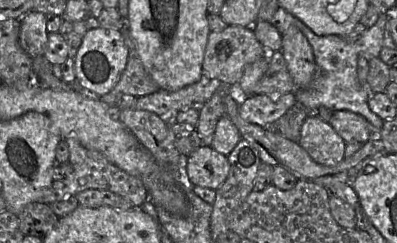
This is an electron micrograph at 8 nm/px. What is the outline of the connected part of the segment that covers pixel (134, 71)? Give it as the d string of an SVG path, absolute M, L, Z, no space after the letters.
M126 19L124 21L125 25L121 32L123 33L129 54L126 68L118 83L110 92L100 97L88 90L80 90L85 96L99 99L110 107L115 106L122 95L129 94L138 98L160 90L157 83L146 72L139 58L136 44L131 36Z

